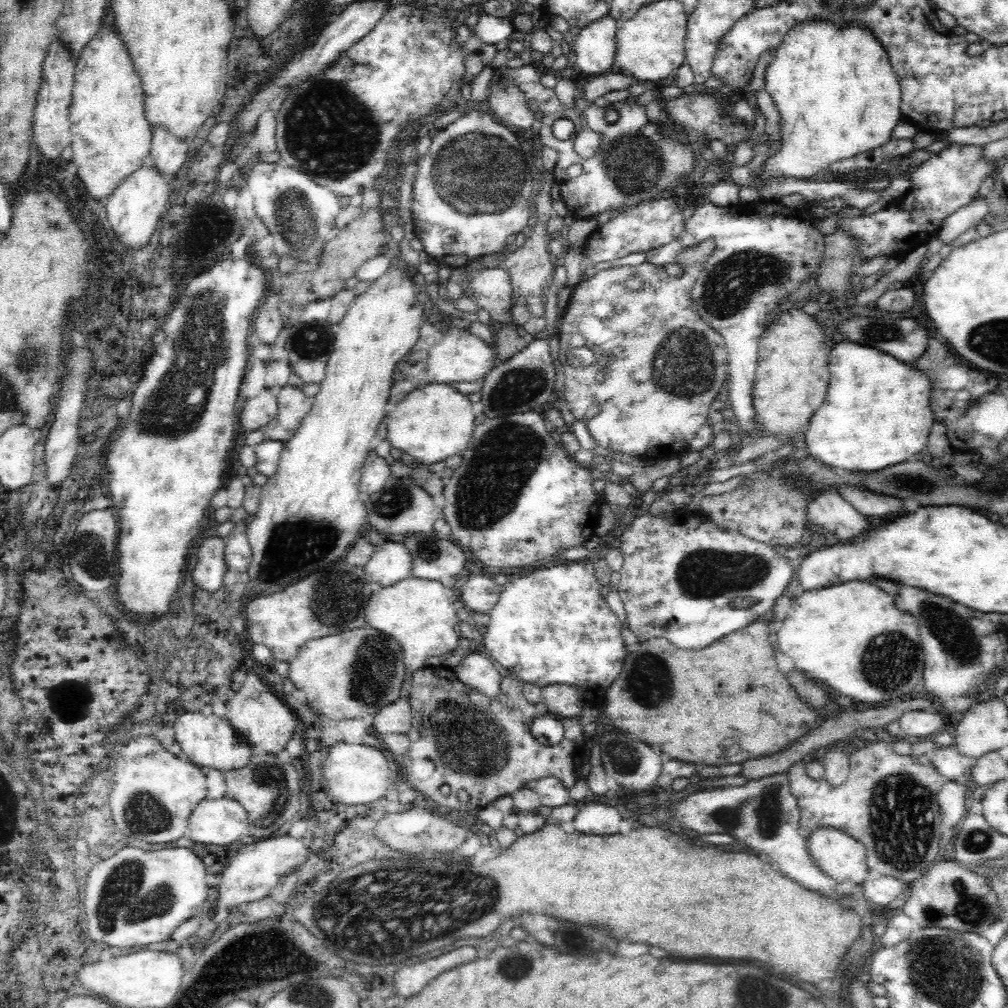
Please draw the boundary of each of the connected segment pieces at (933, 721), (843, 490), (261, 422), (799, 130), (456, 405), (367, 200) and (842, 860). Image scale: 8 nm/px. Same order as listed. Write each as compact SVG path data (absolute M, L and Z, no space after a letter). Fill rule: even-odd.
M912 710L905 712L898 720L902 734L925 739L936 735L943 726L943 714L940 711Z
M839 485L836 488L838 488L840 495L844 496L864 516L884 518L884 516L890 516L890 514L896 514L896 516L904 516L906 514L904 500L900 500L900 498L872 494L870 490L862 490L862 488L850 485Z
M266 387L251 396L242 406L237 419L238 432L254 432L266 426L278 414L277 397L274 397Z
M815 19L796 24L772 55L765 80L765 89L780 113L781 146L754 174L762 187L770 179L782 177L817 178L838 160L878 149L892 139L892 128L901 120L901 88L888 53L870 28L860 23L838 26L834 21Z
M444 383L429 384L409 392L402 402L388 410L387 440L392 448L410 454L420 464L461 459L475 429L474 418L472 402L466 391L460 392Z
M378 186L366 189L362 196L360 216L334 232L323 248L322 260L319 260L318 268L312 270L310 284L312 284L312 290L318 294L318 300L332 300L337 292L344 289L346 282L355 276L358 268L368 259L378 255L380 246L388 243L384 235L380 206L381 194L378 194Z
M819 828L810 836L808 854L824 874L838 883L862 885L869 875L865 846L838 829Z

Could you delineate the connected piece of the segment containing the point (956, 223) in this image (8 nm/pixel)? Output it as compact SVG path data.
M970 201L966 206L958 208L950 216L942 220L941 228L936 231L936 237L942 241L940 260L944 260L955 247L952 245L967 230L974 228L990 215L986 201Z

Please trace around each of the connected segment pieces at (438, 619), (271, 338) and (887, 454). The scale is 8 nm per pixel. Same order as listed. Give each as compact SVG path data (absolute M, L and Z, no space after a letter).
M410 576L389 587L376 588L370 602L366 605L365 618L371 628L394 637L402 647L406 678L400 690L400 698L407 699L412 689L412 674L424 667L430 656L449 656L456 652L461 637L454 627L459 624L457 619L456 600L460 596L454 588L444 587L440 581Z
M271 290L268 296L261 302L252 322L252 330L256 330L256 336L260 338L263 344L267 344L269 347L278 338L278 332L284 328L278 312L279 298L277 298L274 292L276 290Z
M840 342L830 351L830 376L827 395L820 408L810 416L804 443L808 455L826 466L844 470L882 470L910 460L922 452L934 424L931 402L932 384L928 376L912 364L902 362L887 352L857 342Z

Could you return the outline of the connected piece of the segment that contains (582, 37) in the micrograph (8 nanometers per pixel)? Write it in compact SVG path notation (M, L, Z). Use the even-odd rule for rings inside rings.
M604 16L579 30L571 49L576 52L576 62L582 72L600 76L611 70L619 26L613 17Z

